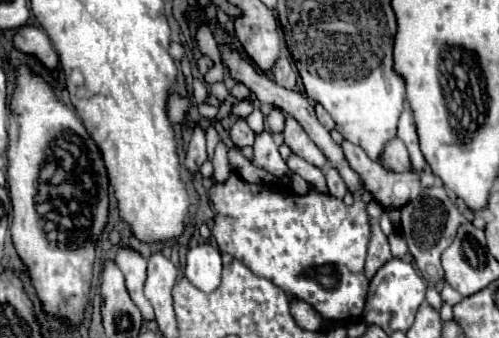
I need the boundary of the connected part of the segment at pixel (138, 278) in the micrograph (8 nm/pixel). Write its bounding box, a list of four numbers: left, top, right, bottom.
[115,249,155,321]

